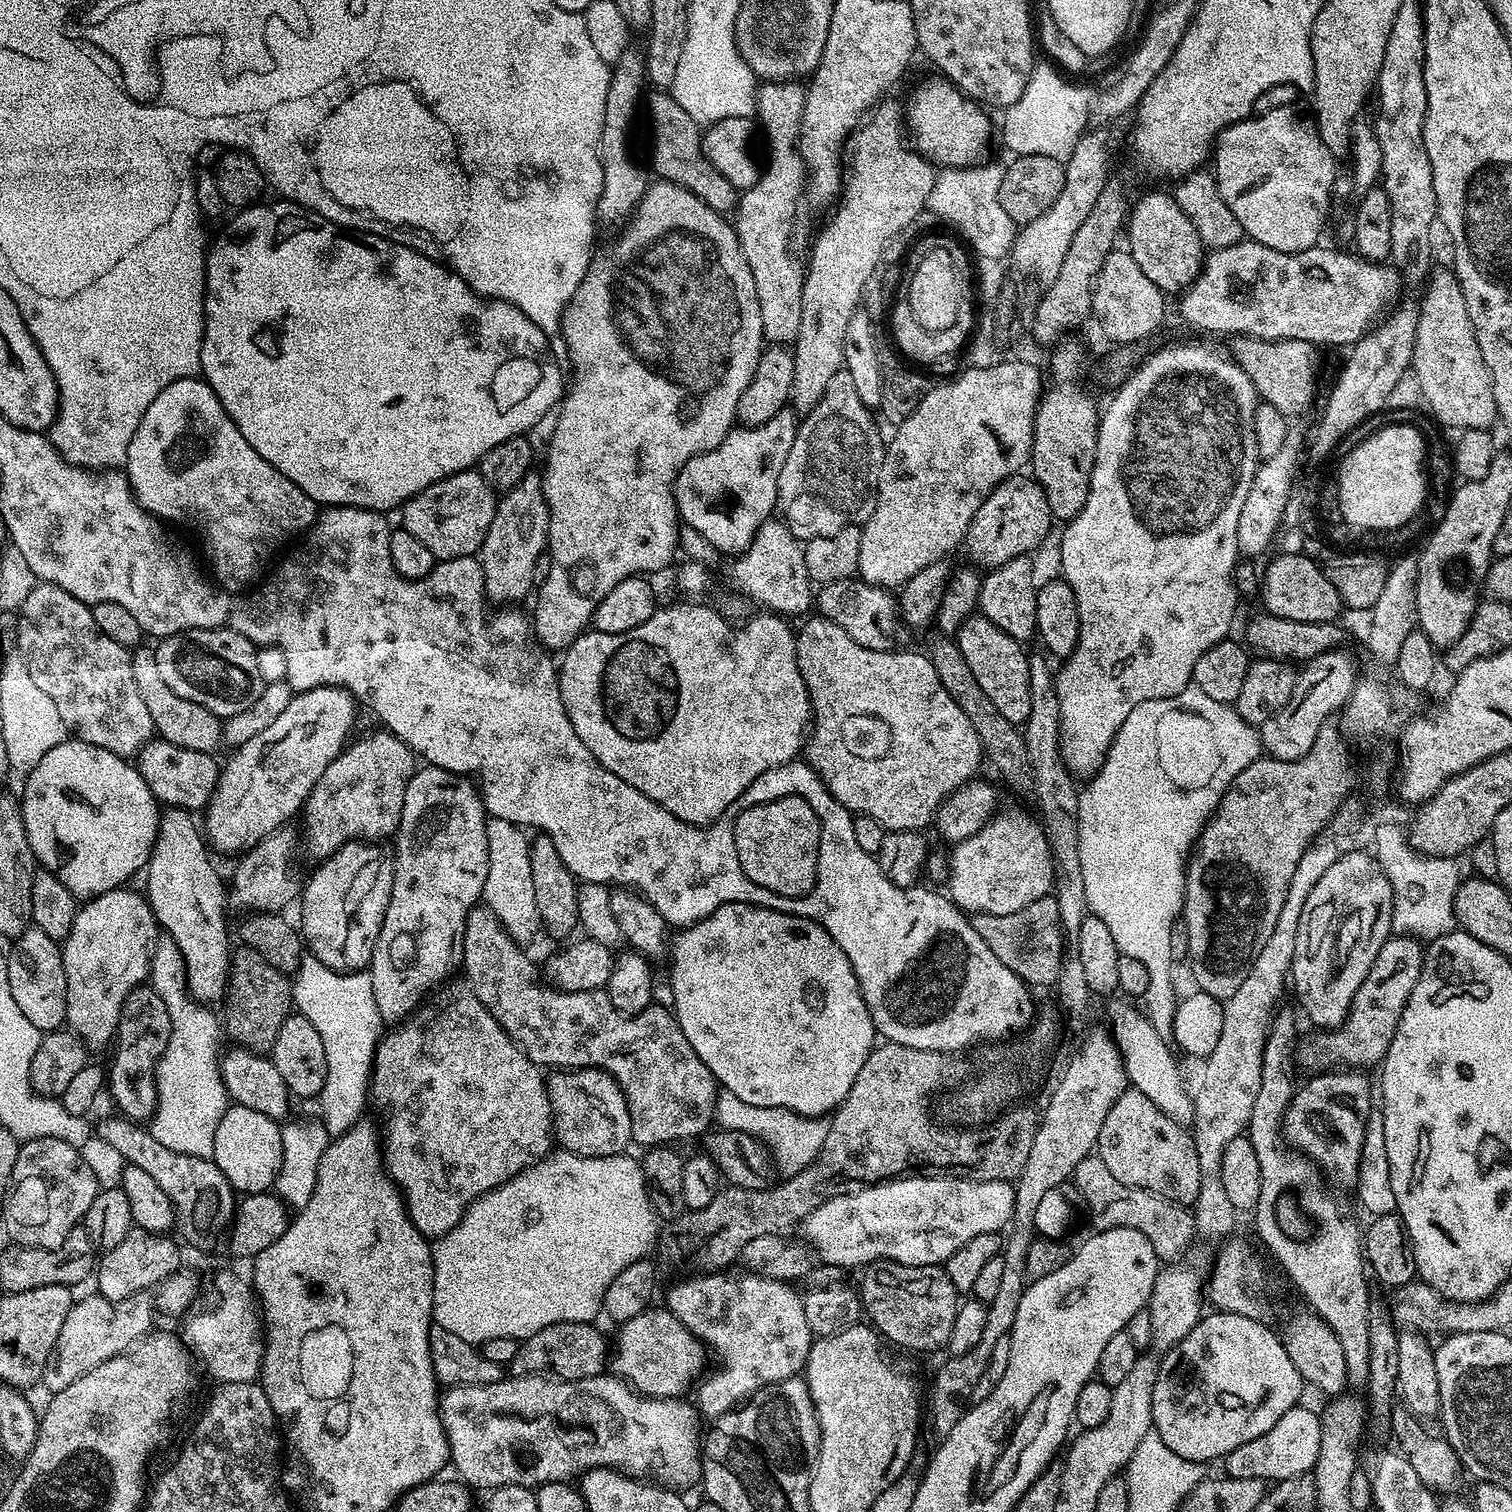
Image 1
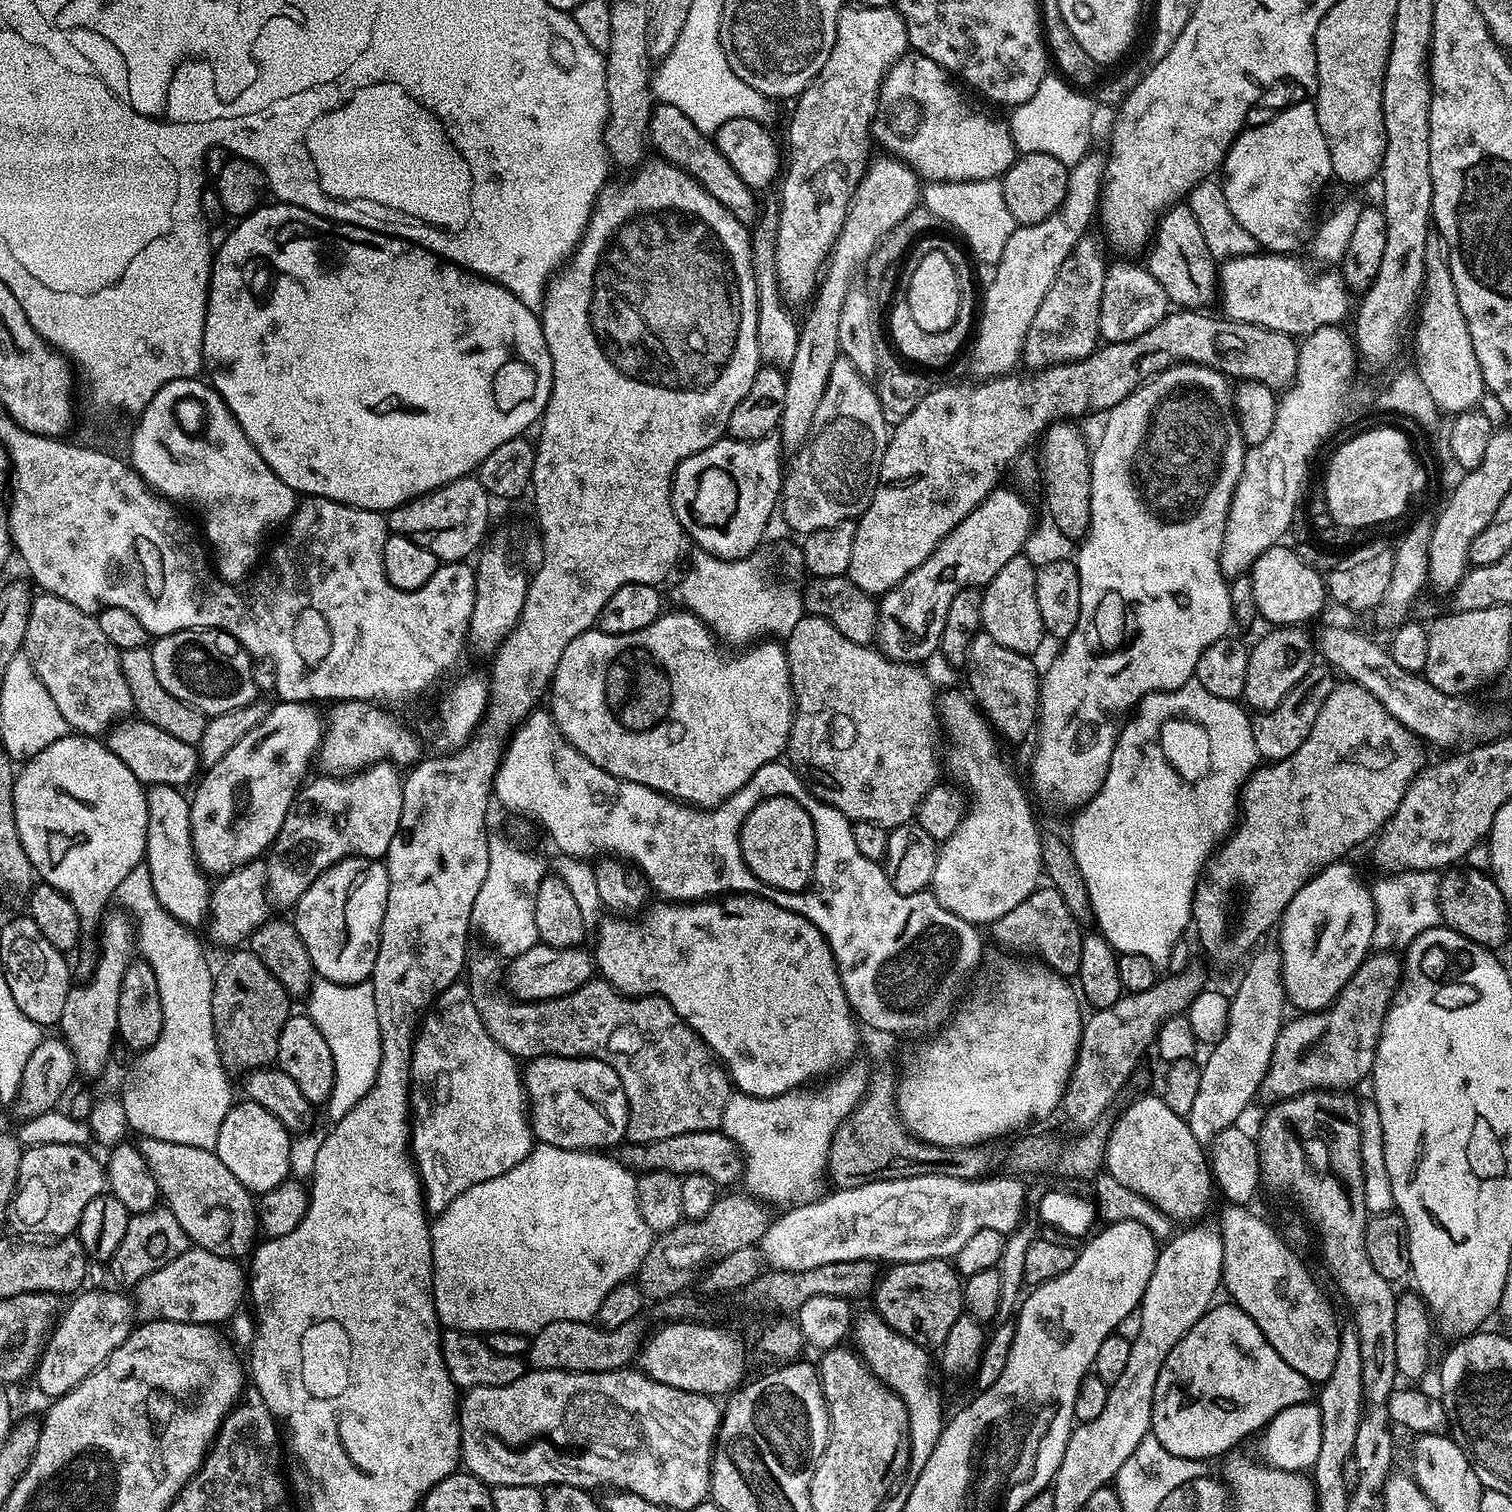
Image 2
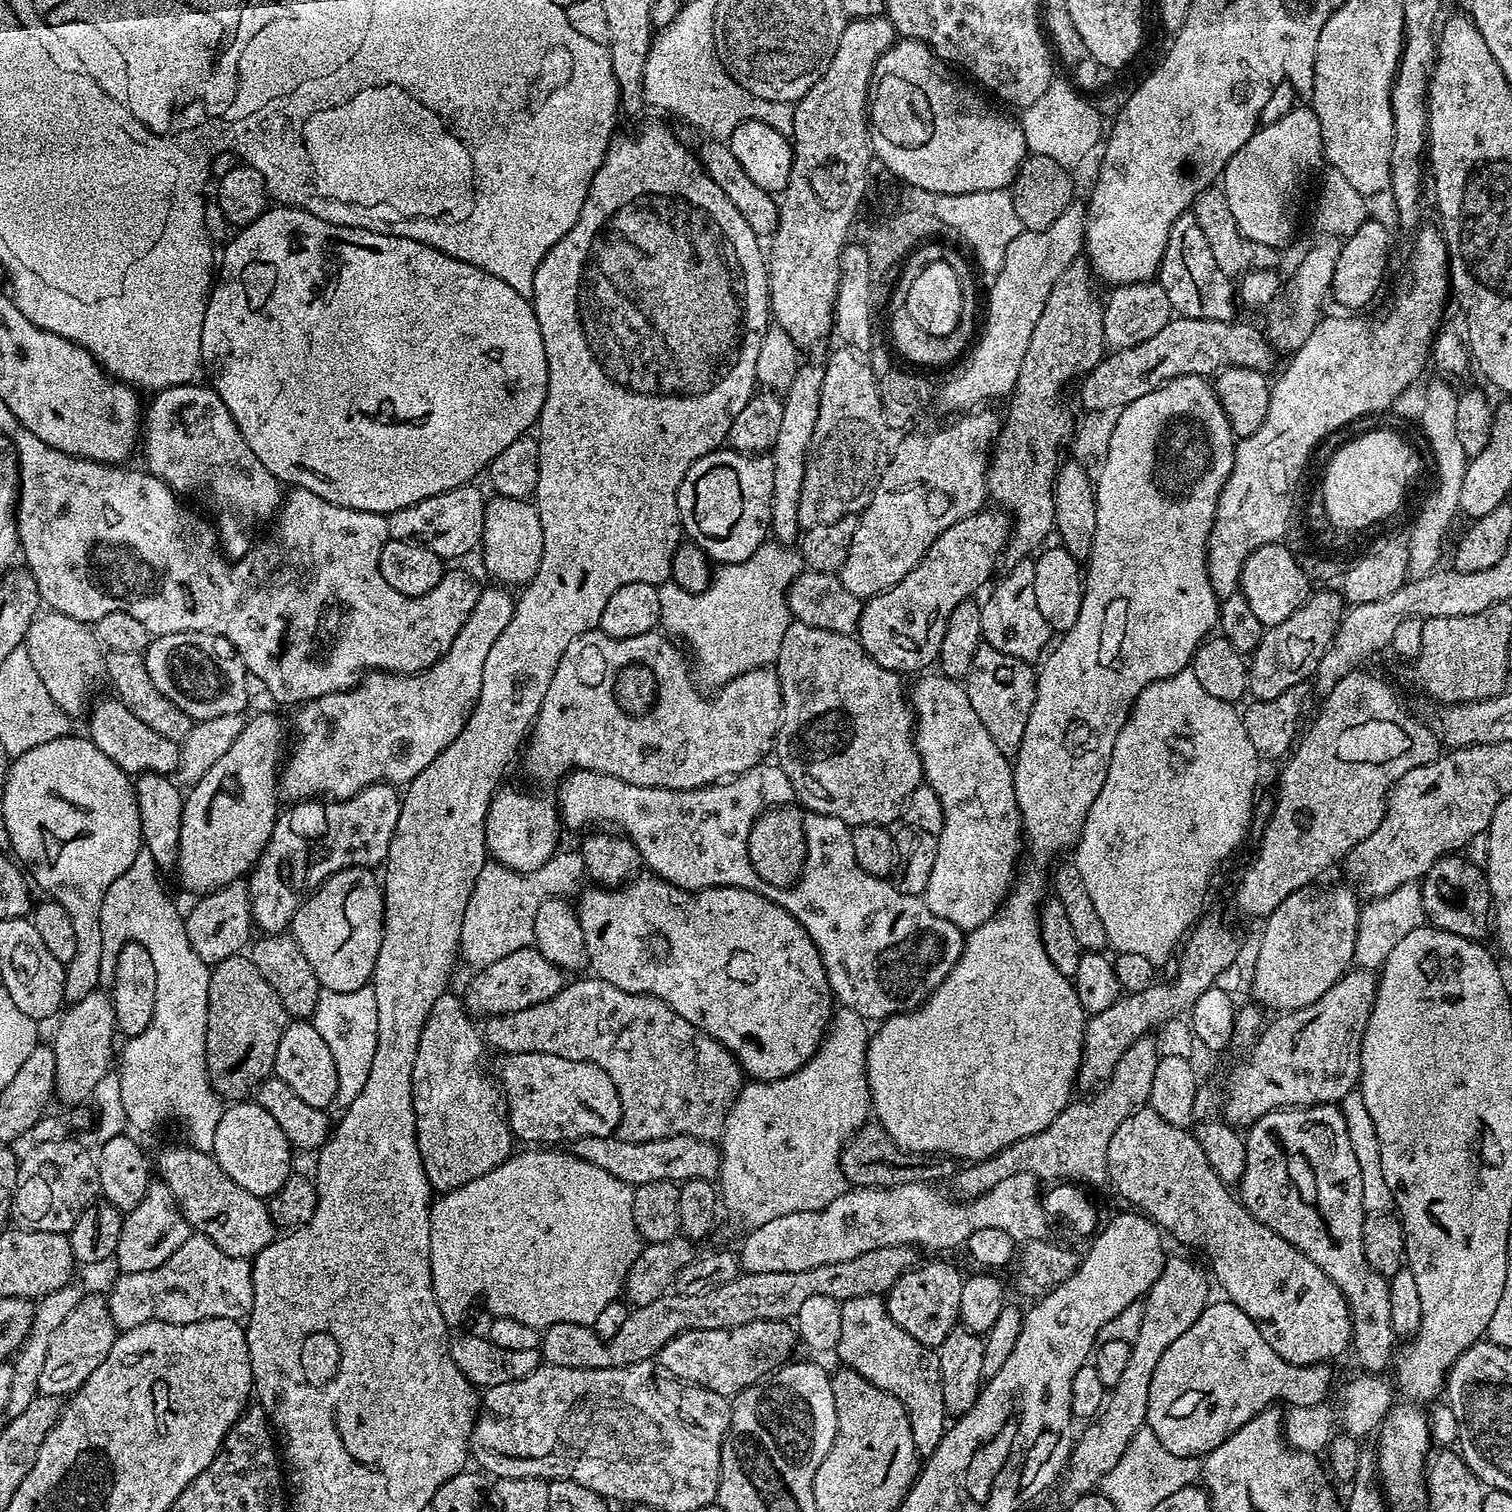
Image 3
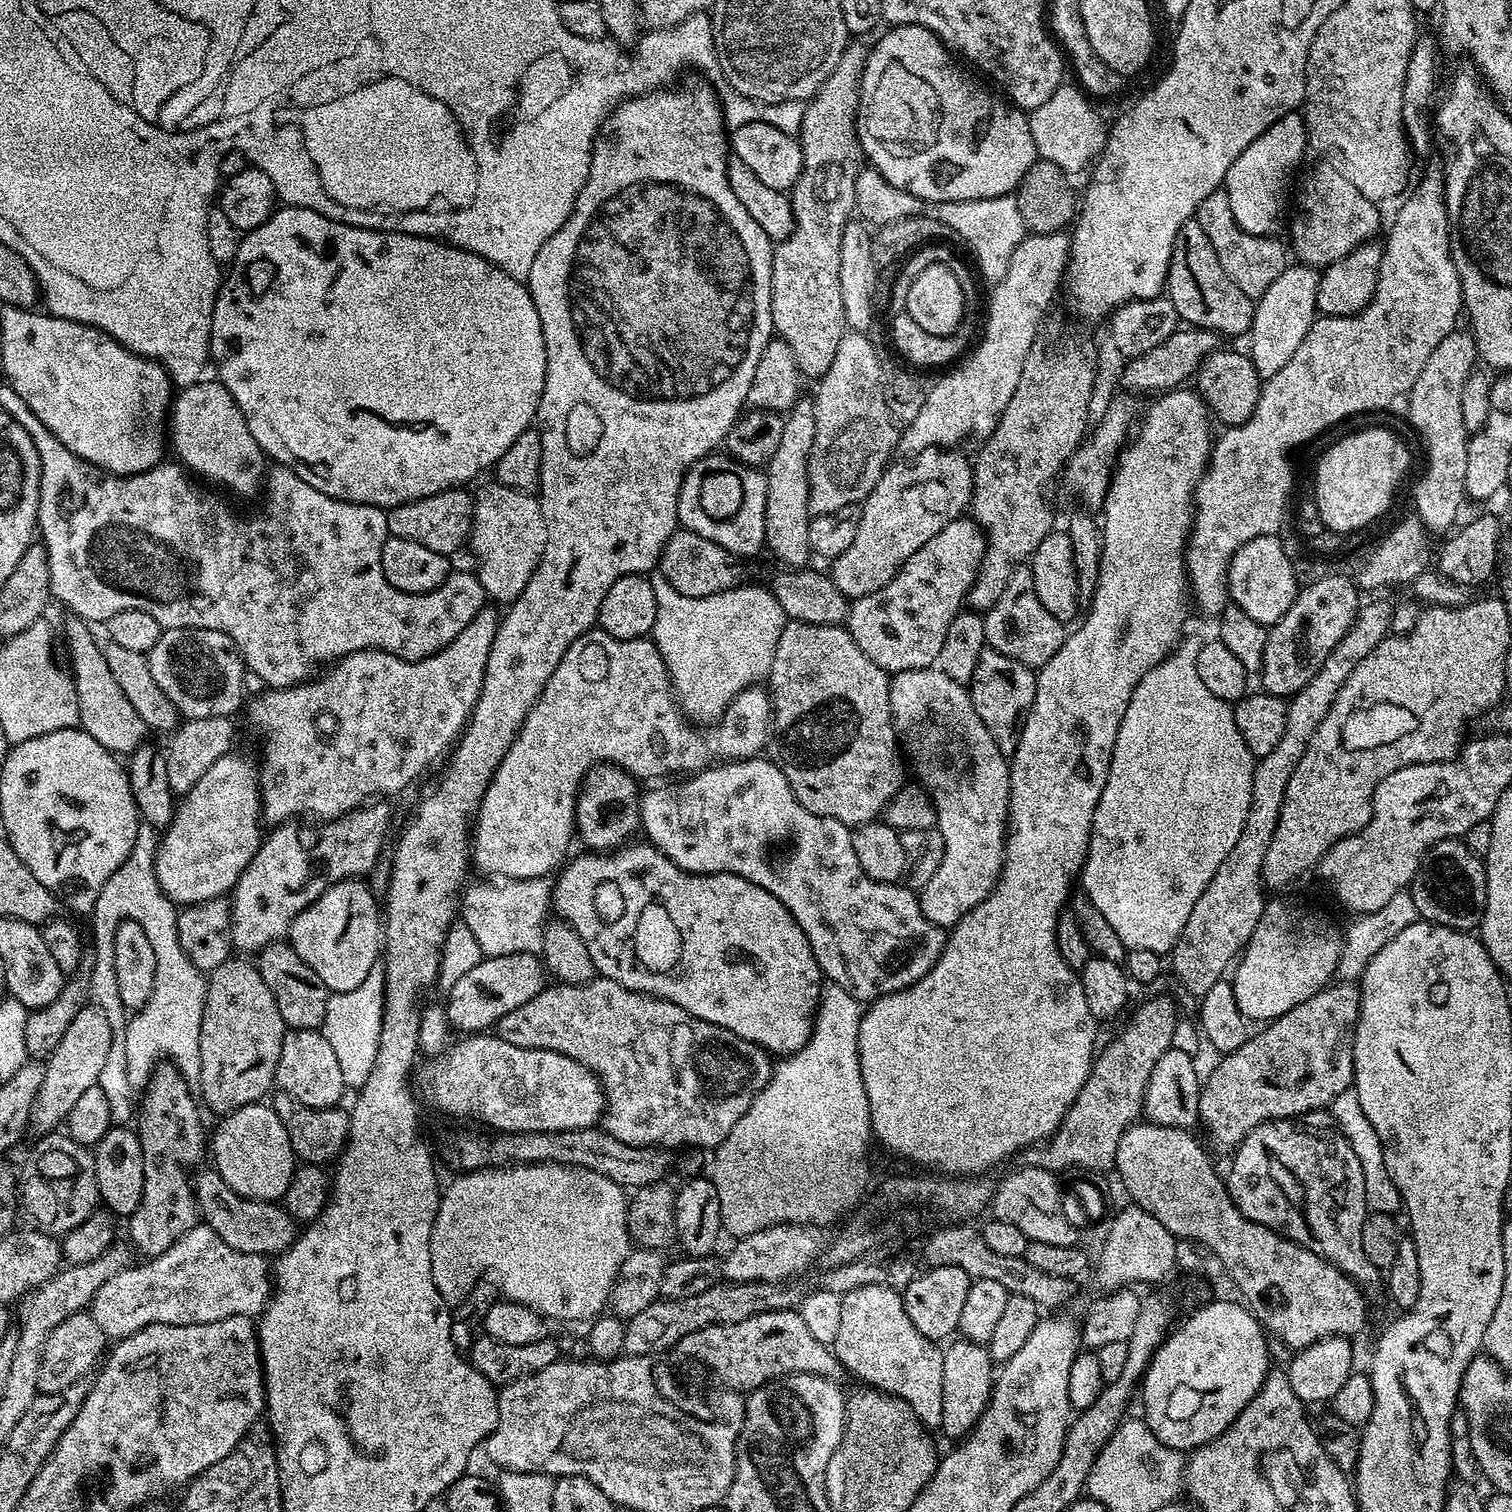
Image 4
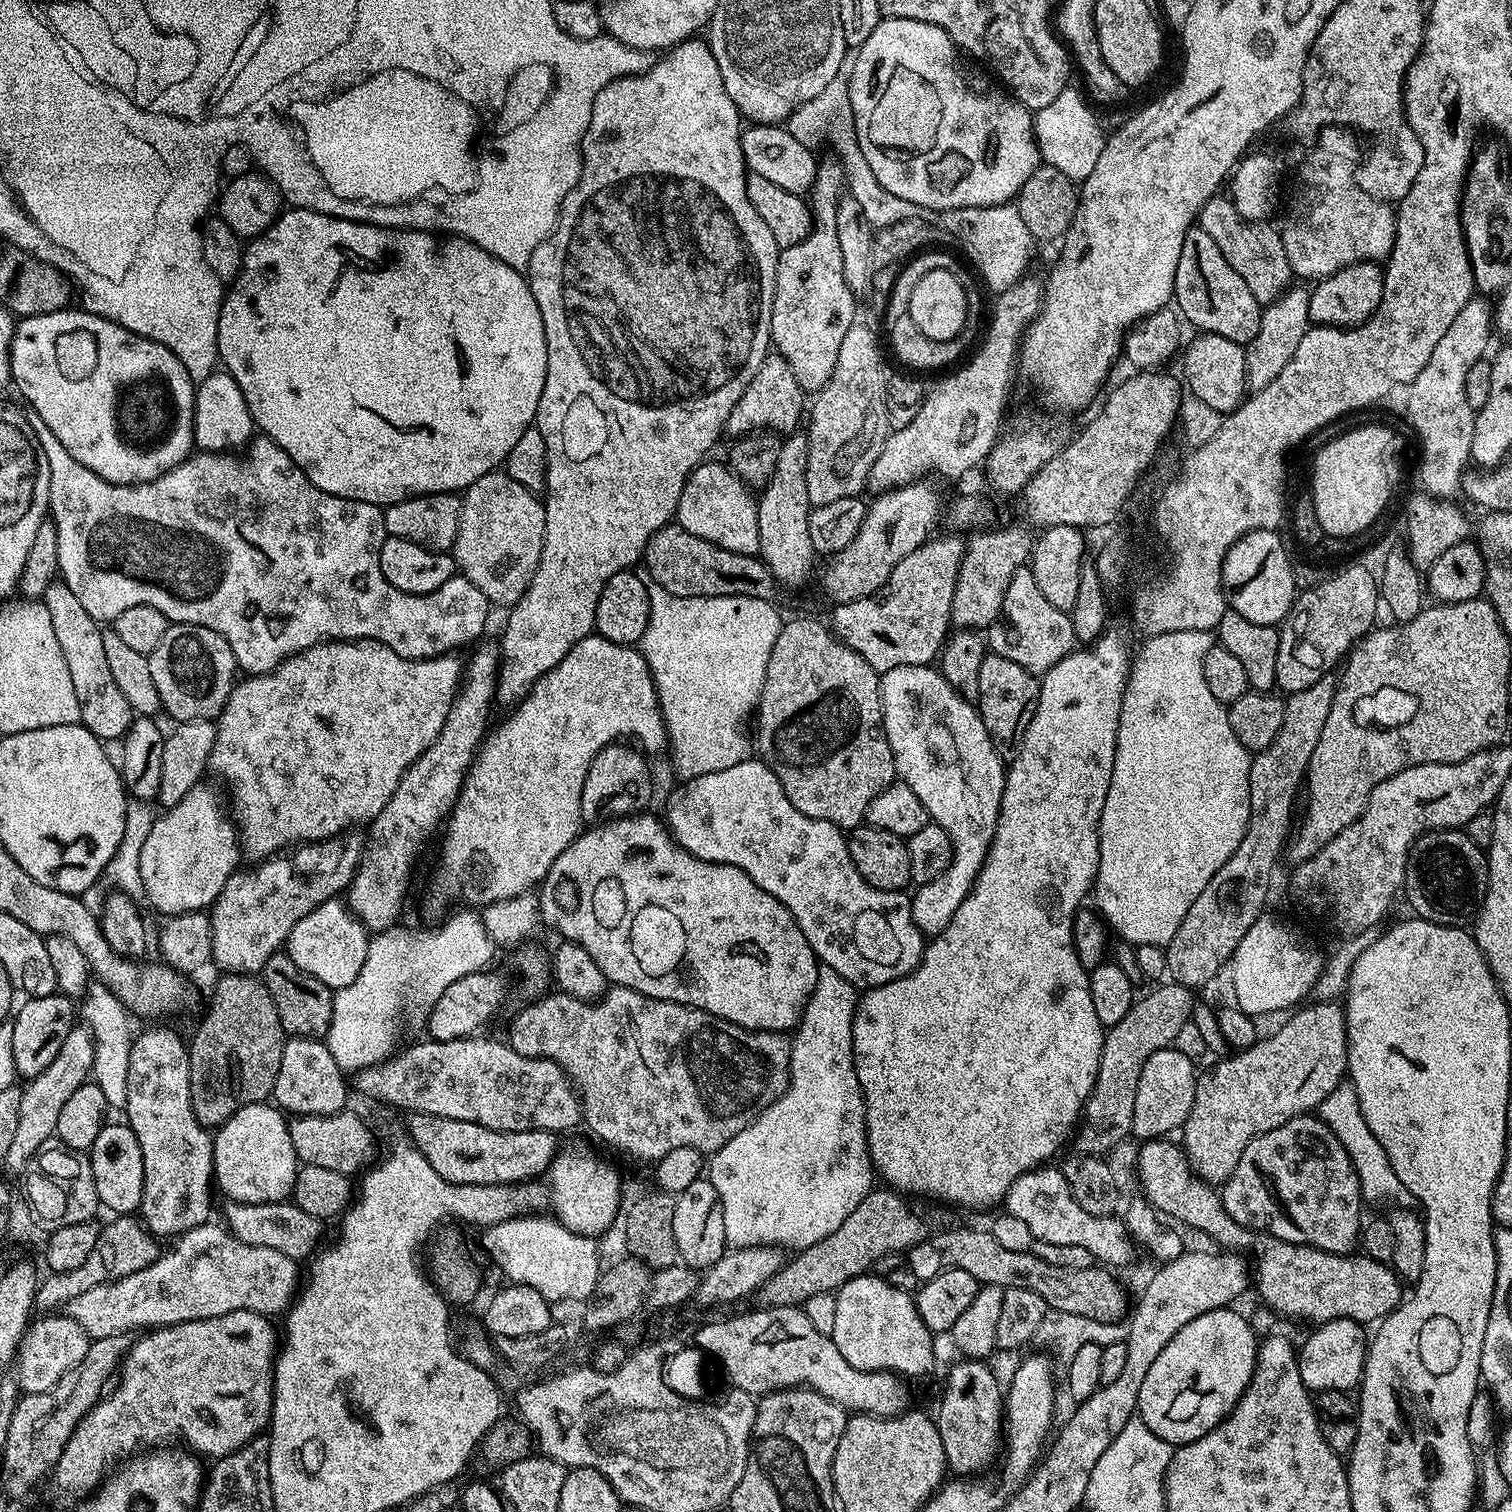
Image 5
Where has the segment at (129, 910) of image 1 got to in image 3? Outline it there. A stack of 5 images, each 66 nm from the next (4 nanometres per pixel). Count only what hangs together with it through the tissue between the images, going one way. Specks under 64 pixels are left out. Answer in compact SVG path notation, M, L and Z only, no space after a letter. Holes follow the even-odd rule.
M97 990L86 994L82 1002L63 1009L56 1028L56 1041L50 1047L56 1055L56 1091L57 1101L67 1106L83 1105L93 1095L96 1085L104 1076L109 1075L114 1064L112 1039L118 1036L116 1015L112 1009L112 998L107 991Z

